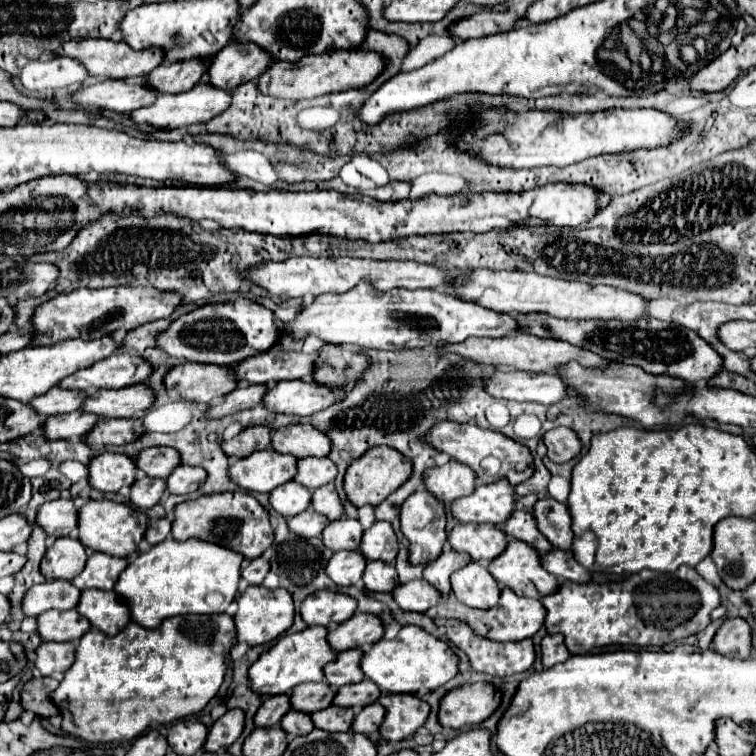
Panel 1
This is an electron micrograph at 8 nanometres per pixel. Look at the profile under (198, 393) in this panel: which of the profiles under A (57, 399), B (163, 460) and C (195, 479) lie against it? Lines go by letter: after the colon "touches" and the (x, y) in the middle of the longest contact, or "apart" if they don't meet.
A: apart
B: apart
C: apart

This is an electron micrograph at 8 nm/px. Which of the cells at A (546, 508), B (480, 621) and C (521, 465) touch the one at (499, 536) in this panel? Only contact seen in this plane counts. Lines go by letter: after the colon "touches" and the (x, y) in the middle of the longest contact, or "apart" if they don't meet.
A: apart
B: apart
C: apart

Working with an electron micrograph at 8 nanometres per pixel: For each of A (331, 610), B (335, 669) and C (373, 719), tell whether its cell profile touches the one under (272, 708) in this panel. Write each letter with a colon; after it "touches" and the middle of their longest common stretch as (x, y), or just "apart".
A: apart
B: apart
C: apart

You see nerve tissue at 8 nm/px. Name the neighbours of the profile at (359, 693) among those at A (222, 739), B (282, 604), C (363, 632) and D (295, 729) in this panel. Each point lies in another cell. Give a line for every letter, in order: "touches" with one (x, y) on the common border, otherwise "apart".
A: apart
B: apart
C: apart
D: apart

